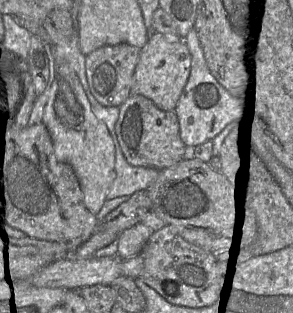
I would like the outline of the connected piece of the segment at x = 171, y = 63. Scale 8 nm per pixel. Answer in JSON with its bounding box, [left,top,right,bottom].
[131,33,191,111]

